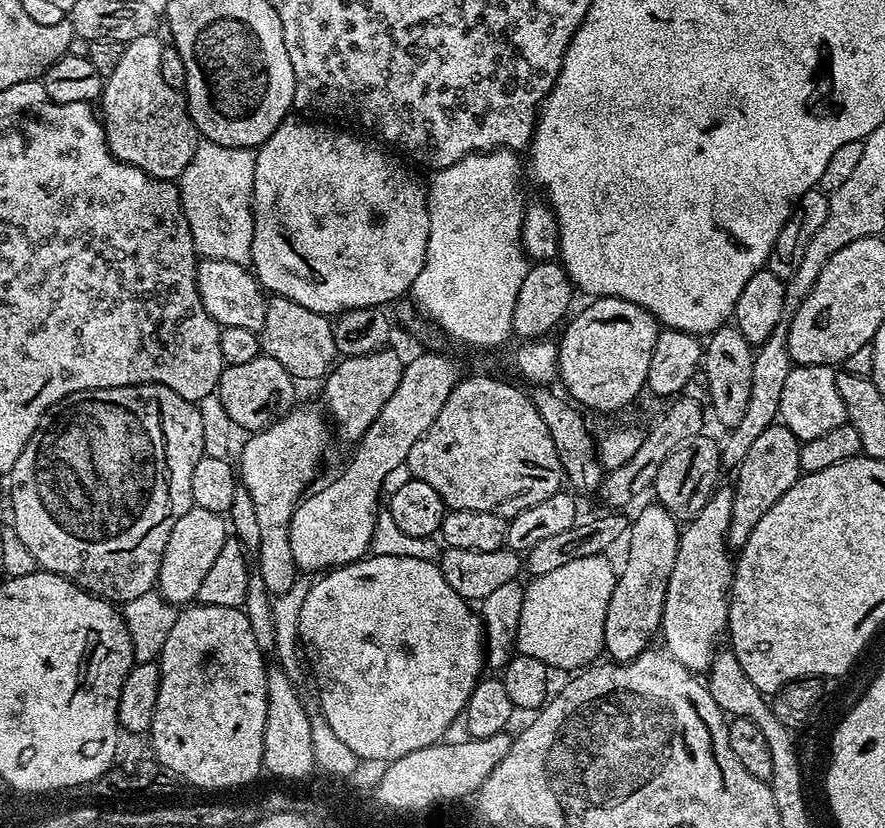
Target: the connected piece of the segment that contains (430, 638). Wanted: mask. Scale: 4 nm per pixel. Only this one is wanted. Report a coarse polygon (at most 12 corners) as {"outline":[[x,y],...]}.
{"outline":[[439,563],[323,573],[299,639],[366,760],[441,743],[486,668]]}

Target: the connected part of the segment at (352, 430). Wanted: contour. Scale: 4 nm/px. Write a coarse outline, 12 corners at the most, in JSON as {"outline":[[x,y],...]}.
{"outline":[[385,346],[343,357],[323,381],[335,431],[359,442],[402,382]]}

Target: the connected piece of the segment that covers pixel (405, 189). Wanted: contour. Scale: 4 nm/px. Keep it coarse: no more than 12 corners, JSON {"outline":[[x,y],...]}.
{"outline":[[284,120],[256,152],[251,271],[340,314],[422,274],[428,189]]}

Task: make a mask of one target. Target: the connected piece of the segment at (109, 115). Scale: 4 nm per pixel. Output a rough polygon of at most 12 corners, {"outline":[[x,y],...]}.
{"outline":[[153,34],[123,45],[98,101],[116,159],[159,180],[198,133]]}

